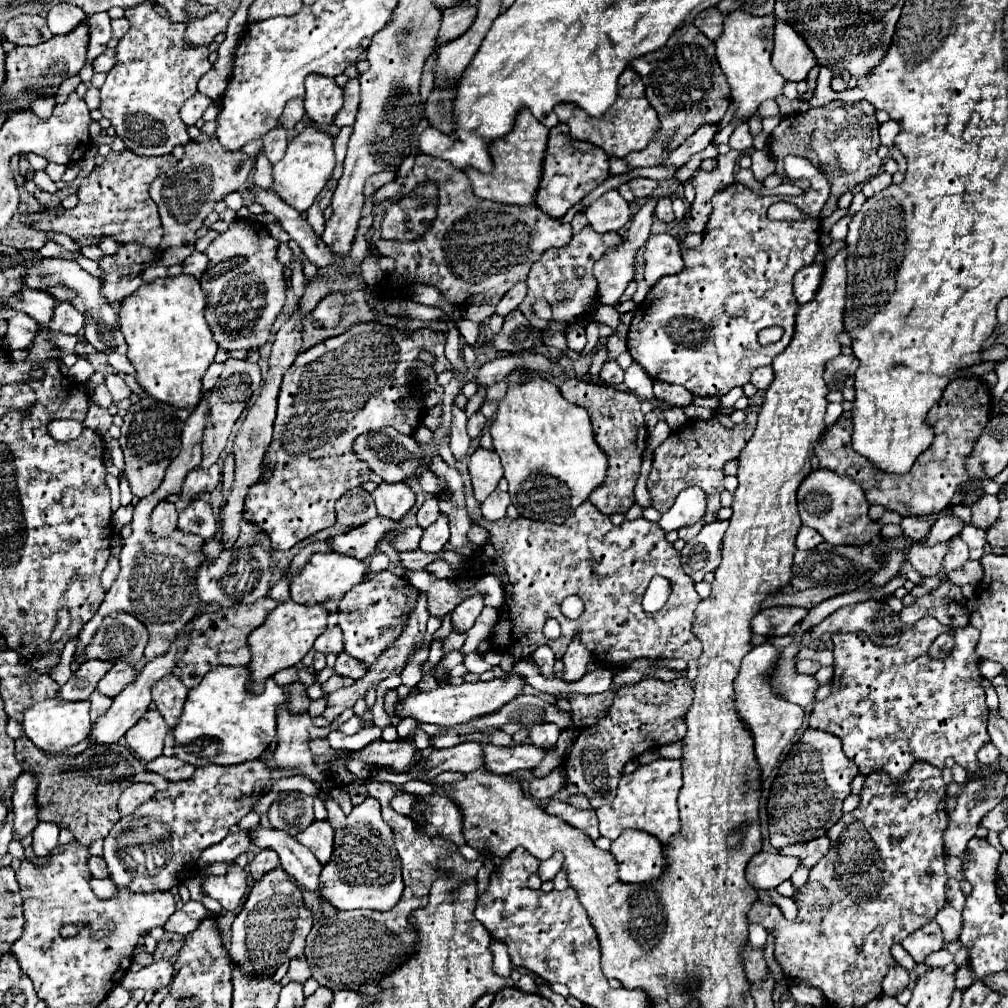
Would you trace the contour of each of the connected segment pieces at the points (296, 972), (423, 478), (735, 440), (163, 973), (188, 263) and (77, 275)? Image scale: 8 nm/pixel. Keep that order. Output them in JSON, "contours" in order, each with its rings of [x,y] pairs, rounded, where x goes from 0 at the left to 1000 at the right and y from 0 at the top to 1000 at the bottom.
{"contours":[[[[299,948],[299,950],[287,954],[287,964],[285,964],[285,968],[279,972],[279,978],[285,978],[287,974],[303,976],[307,970],[309,970],[307,956],[303,956],[303,948]]],[[[418,466],[418,470],[416,470],[416,480],[418,480],[418,486],[420,486],[420,488],[432,490],[436,476],[434,476],[434,472],[430,472],[430,468]]],[[[743,409],[739,413],[739,417],[727,425],[719,425],[709,415],[689,417],[689,419],[684,417],[684,421],[666,429],[666,433],[650,446],[648,464],[646,464],[646,470],[642,474],[642,484],[644,484],[644,490],[648,494],[648,504],[652,504],[654,508],[662,508],[666,504],[666,500],[670,498],[672,490],[676,486],[680,486],[682,482],[697,482],[697,486],[701,490],[699,512],[691,520],[676,524],[674,526],[676,536],[684,538],[688,532],[691,532],[691,528],[699,520],[711,516],[711,506],[715,504],[713,490],[717,488],[717,474],[719,474],[717,460],[723,456],[729,456],[735,450],[741,437],[749,429],[749,423],[751,423],[751,411],[749,409]]],[[[158,952],[158,954],[152,954],[148,958],[144,958],[142,962],[138,964],[126,964],[124,966],[124,972],[120,972],[120,978],[126,980],[126,982],[152,982],[152,984],[158,984],[160,980],[168,978],[170,974],[170,968],[172,968],[172,956],[168,952]]],[[[191,250],[184,260],[182,260],[182,272],[188,272],[191,276],[199,276],[201,268],[205,266],[205,254],[199,250]]],[[[41,254],[39,258],[33,256],[33,264],[27,268],[23,280],[31,288],[43,288],[51,292],[57,300],[68,300],[76,308],[80,308],[84,315],[90,317],[90,333],[86,333],[86,339],[94,343],[98,349],[104,349],[104,351],[106,349],[126,349],[118,321],[116,321],[116,310],[114,306],[110,306],[110,302],[100,292],[100,278],[84,270],[76,260],[61,258],[61,256],[41,256]]]]}

